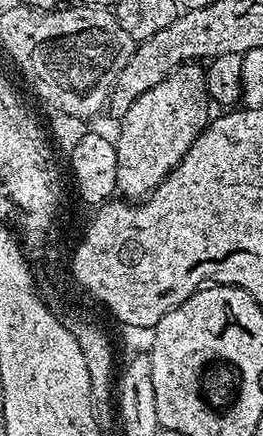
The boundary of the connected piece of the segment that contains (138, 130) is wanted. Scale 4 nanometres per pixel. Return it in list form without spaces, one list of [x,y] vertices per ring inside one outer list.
[[[198,64],[177,66],[154,88],[148,88],[144,96],[131,101],[127,106],[126,115],[122,118],[122,127],[118,130],[118,138],[116,137],[117,193],[126,200],[142,200],[169,176],[207,125],[206,109],[211,109],[212,103],[206,96],[205,69]]]

